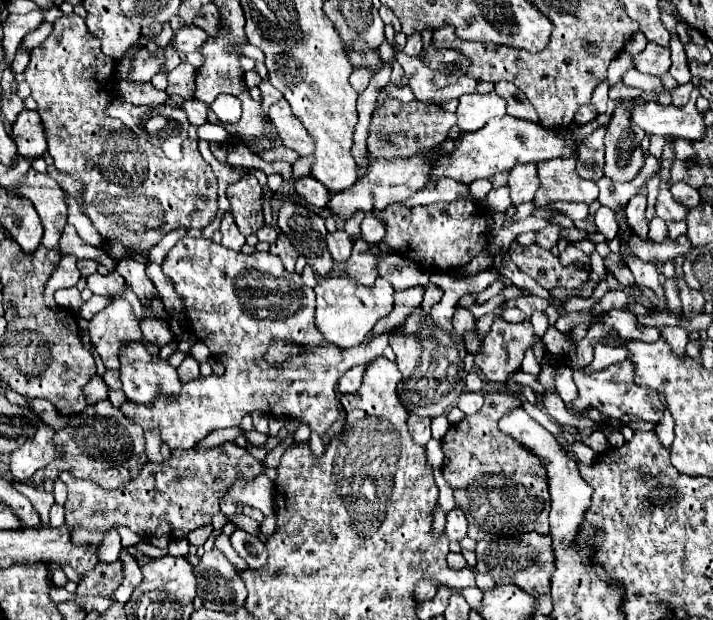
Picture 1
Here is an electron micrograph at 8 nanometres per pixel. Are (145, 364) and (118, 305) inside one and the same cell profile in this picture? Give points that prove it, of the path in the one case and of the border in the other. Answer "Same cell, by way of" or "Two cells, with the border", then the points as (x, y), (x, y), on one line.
Two cells, with the border (119, 369), (119, 353), (128, 342), (139, 341), (152, 356), (159, 355)

